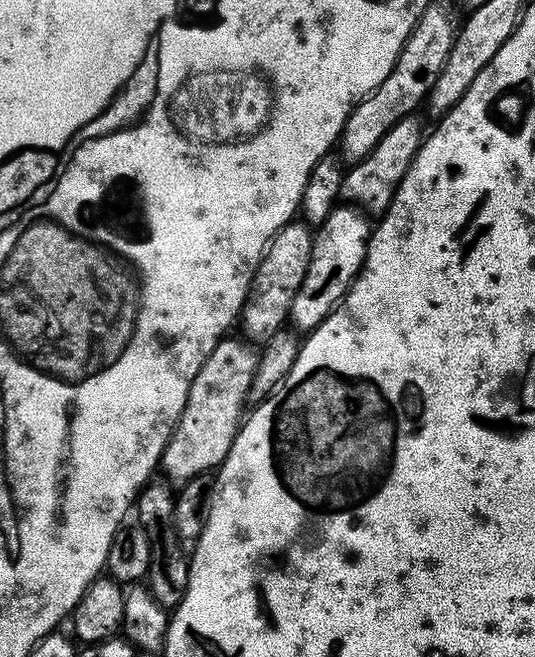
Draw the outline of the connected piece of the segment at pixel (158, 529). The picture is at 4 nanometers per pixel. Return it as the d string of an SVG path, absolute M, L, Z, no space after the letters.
M153 479L151 482L145 484L138 497L138 508L140 504L139 527L146 530L146 534L151 540L158 542L152 554L152 565L146 577L146 587L148 593L163 608L175 610L186 594L190 556L186 551L185 545L176 539L176 527L174 526L176 497L173 485L165 482L163 479L160 479L161 481L155 480Z

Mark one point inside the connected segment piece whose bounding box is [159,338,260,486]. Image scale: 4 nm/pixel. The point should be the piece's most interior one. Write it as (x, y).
(201, 440)

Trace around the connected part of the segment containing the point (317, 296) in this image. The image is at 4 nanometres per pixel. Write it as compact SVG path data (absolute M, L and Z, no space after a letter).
M333 207L329 215L319 221L312 237L312 253L308 255L306 278L302 278L302 286L292 303L290 320L297 329L317 328L331 314L339 305L336 303L339 300L341 303L347 297L348 289L360 275L364 259L368 256L370 223L368 224L367 218L359 212L359 207L338 207Z

